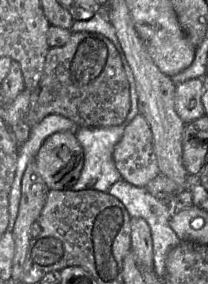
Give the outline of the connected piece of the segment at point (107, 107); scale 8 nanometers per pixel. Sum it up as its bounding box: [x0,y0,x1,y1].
[26,32,130,128]

